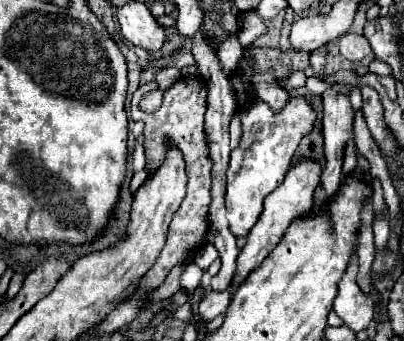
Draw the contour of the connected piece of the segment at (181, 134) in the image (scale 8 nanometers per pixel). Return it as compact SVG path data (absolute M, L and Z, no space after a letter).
M185 75L177 83L173 83L169 89L163 91L163 105L155 113L145 113L139 109L139 101L145 93L151 89L157 89L155 81L143 83L137 87L137 91L131 97L131 117L133 121L143 121L143 137L145 137L145 159L147 159L147 175L151 177L165 161L165 151L167 145L175 147L183 153L185 159L185 171L187 171L187 195L173 215L173 223L169 227L167 243L161 251L159 263L151 269L151 273L146 273L141 279L141 289L153 291L163 285L165 277L169 271L179 263L179 261L191 261L197 251L205 243L205 235L209 231L209 205L211 205L211 159L209 159L209 149L207 149L207 135L205 135L205 111L207 111L207 85L201 81L197 75Z

